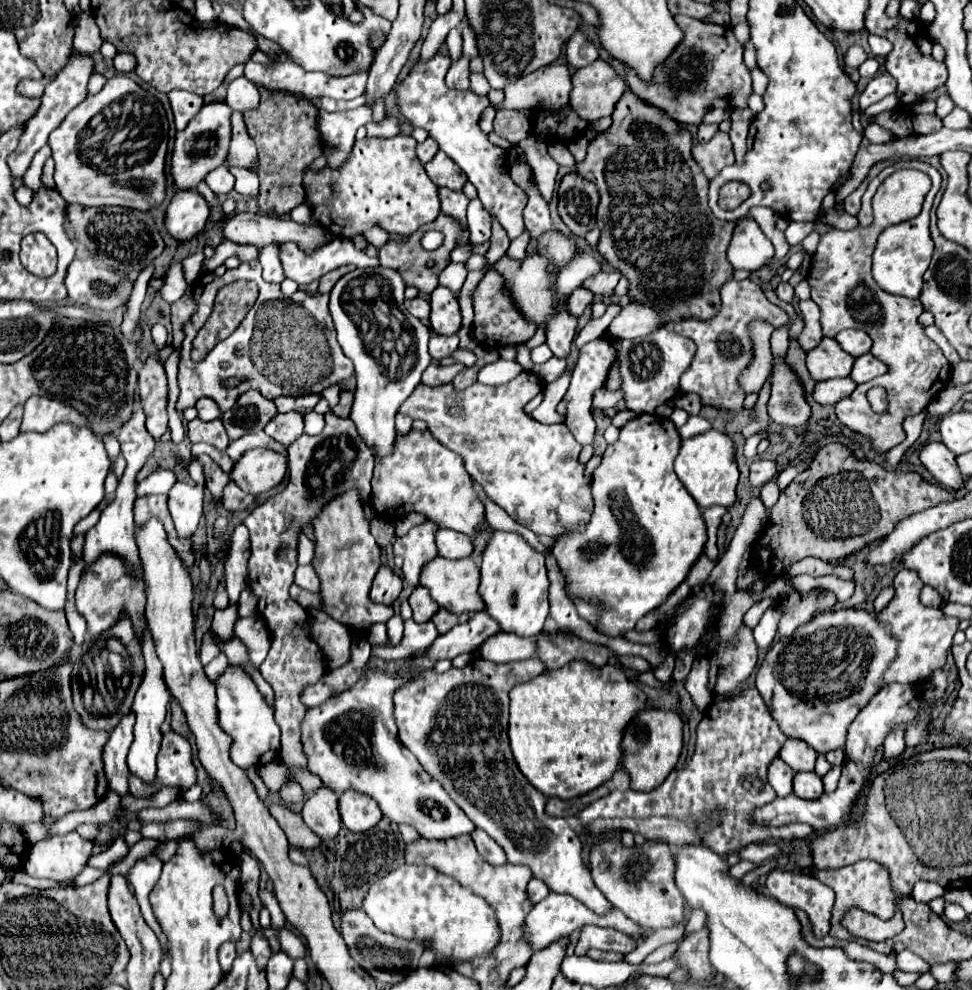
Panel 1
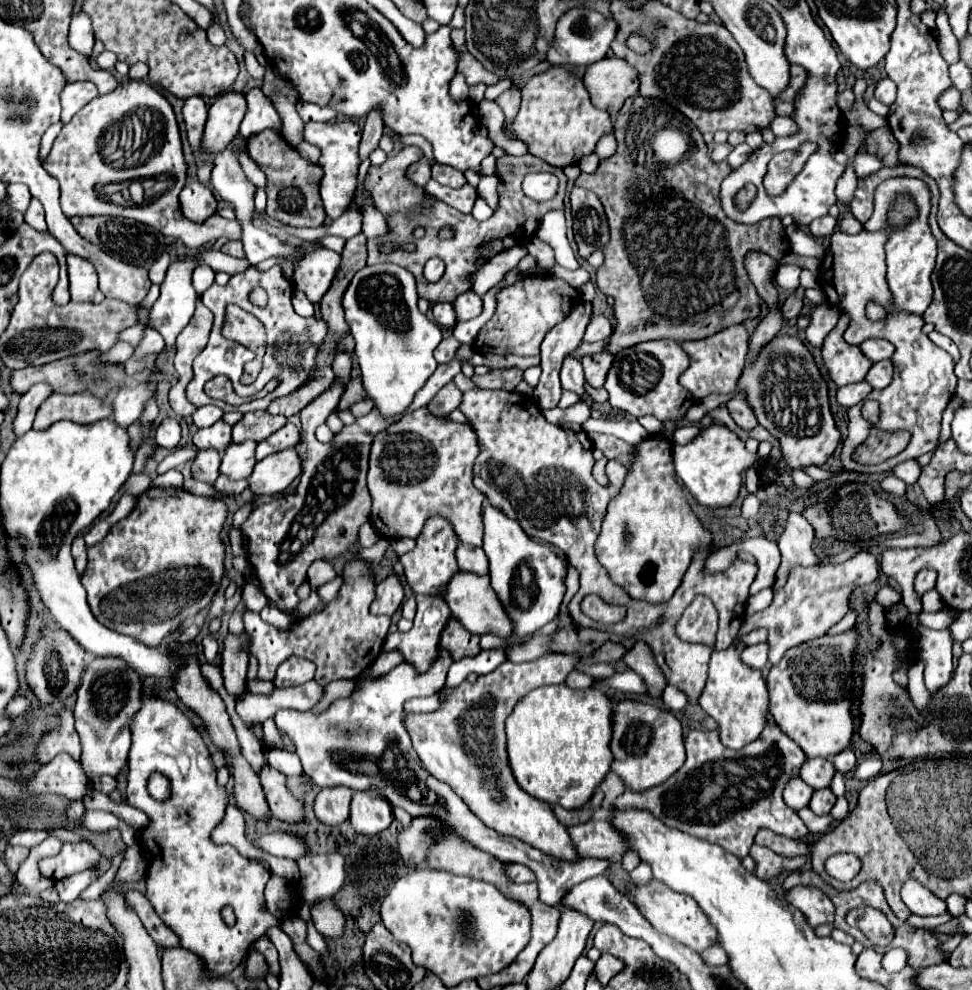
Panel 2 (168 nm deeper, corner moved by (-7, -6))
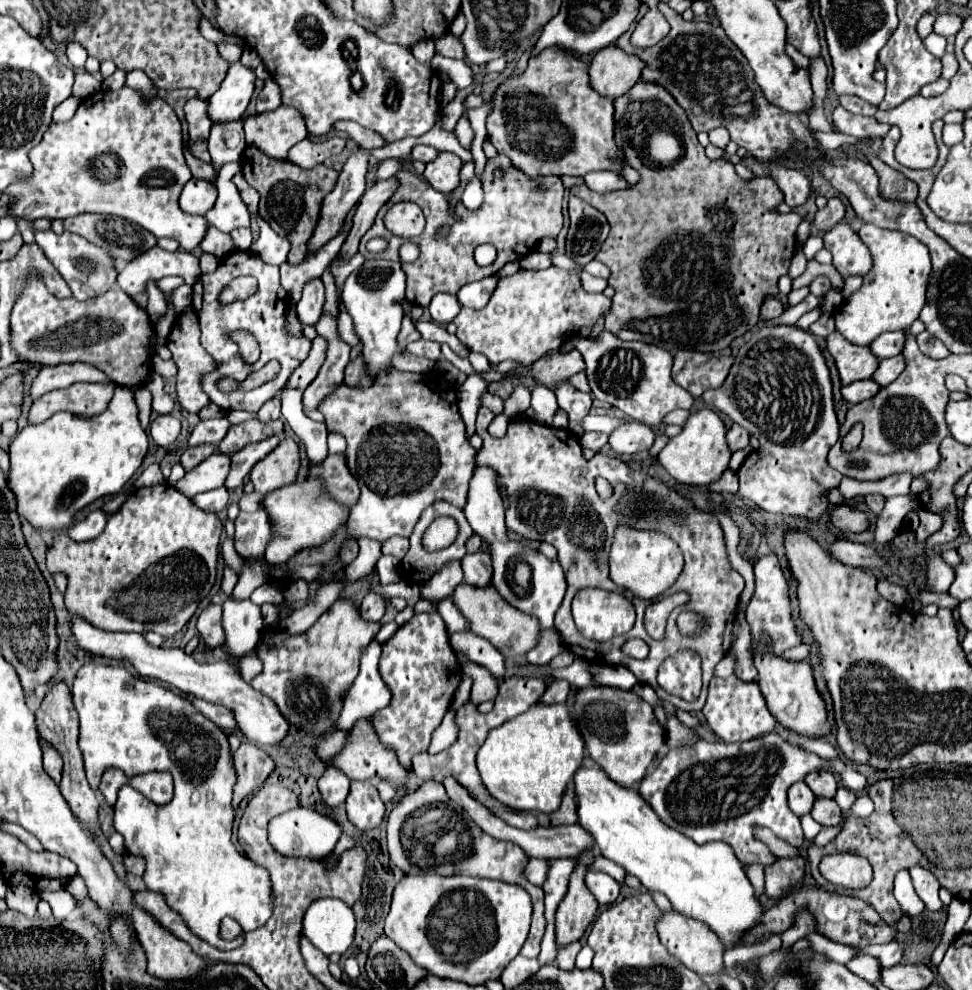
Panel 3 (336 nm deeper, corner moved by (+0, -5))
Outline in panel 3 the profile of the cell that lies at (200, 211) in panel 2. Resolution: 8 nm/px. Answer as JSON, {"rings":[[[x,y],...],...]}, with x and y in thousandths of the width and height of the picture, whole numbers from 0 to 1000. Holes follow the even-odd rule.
{"rings":[[[195,180],[185,196],[185,210],[193,216],[212,216],[222,204],[222,188],[214,182]]]}

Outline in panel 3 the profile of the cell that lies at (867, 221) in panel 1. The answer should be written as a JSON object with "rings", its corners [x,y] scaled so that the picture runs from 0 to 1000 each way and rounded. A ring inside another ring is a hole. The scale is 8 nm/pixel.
{"rings":[[[891,224],[883,232],[883,238],[895,251],[899,271],[893,279],[889,279],[889,287],[881,299],[874,299],[874,303],[858,315],[858,323],[860,333],[864,333],[872,345],[893,349],[907,335],[936,331],[936,327],[944,321],[953,305],[957,257],[955,248],[926,232],[909,232],[901,226]]]}

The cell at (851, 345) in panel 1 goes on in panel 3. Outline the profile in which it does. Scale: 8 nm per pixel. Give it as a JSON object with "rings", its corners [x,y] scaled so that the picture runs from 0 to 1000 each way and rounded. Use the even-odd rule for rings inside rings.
{"rings":[[[930,335],[905,337],[905,341],[901,341],[901,345],[897,345],[897,349],[895,349],[897,358],[901,358],[901,362],[905,362],[905,364],[924,360],[928,356],[928,352],[930,352]]]}

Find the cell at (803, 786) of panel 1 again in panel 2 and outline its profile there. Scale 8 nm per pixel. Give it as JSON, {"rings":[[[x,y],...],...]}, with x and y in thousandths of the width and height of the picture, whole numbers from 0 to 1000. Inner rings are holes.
{"rings":[[[847,797],[847,799],[838,799],[836,801],[836,807],[834,807],[832,815],[834,815],[834,819],[838,823],[851,823],[857,817],[859,809],[861,809],[861,805],[857,803],[857,799],[855,797]]]}

